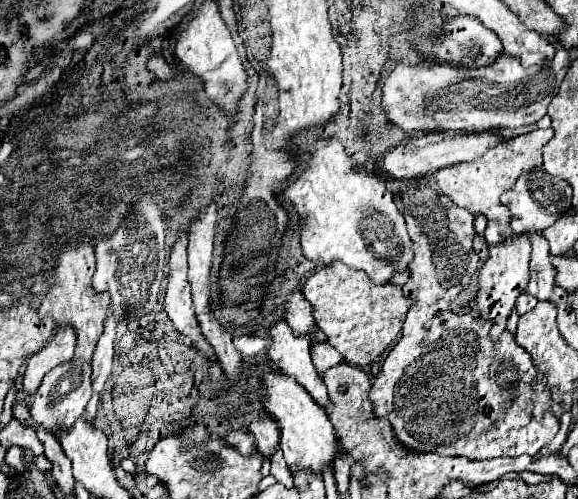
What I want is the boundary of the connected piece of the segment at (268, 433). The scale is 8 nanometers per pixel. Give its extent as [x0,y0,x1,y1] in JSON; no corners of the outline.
[250,417,280,457]

